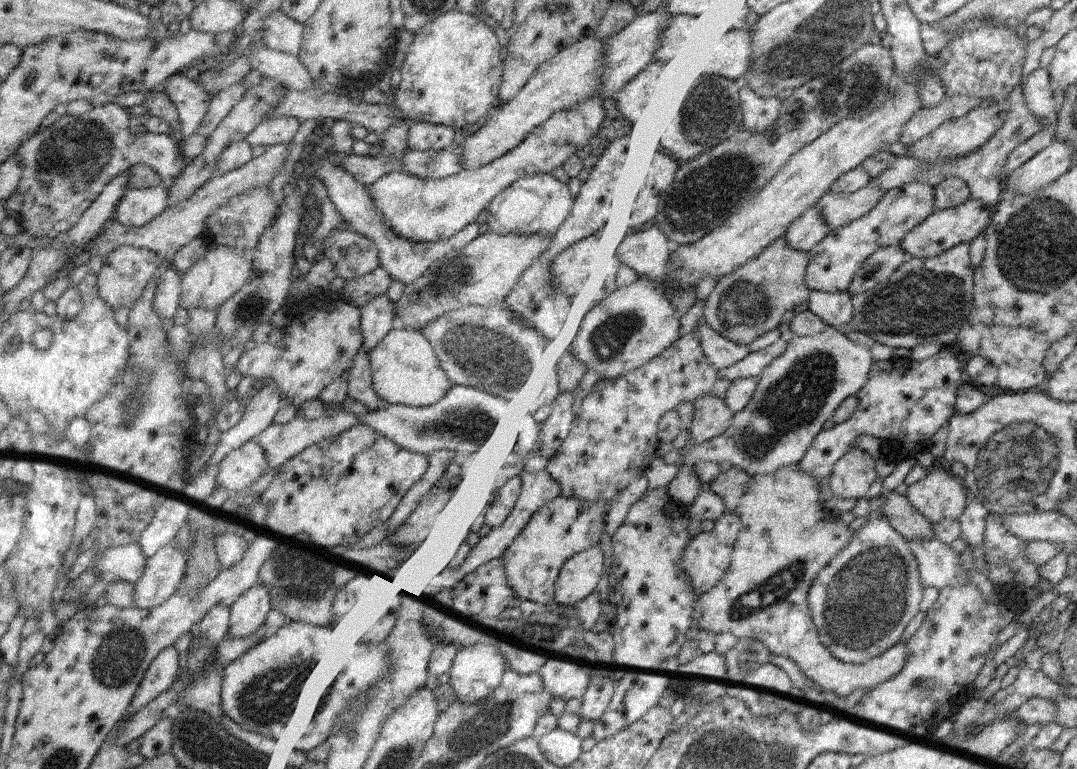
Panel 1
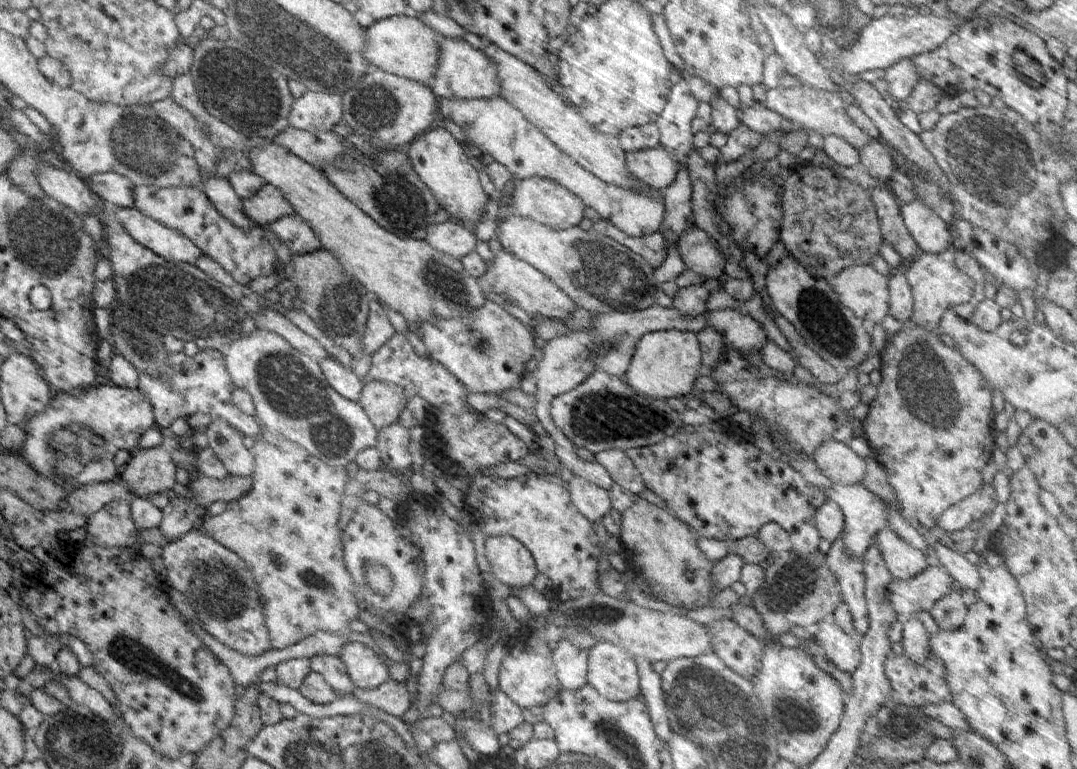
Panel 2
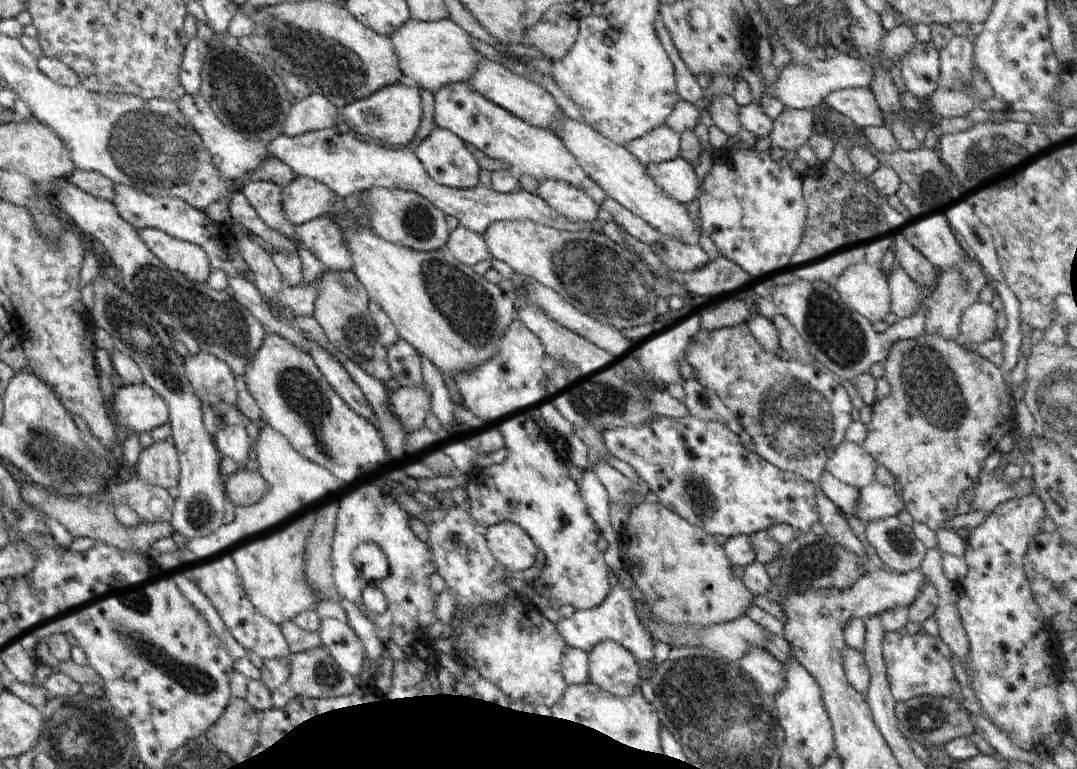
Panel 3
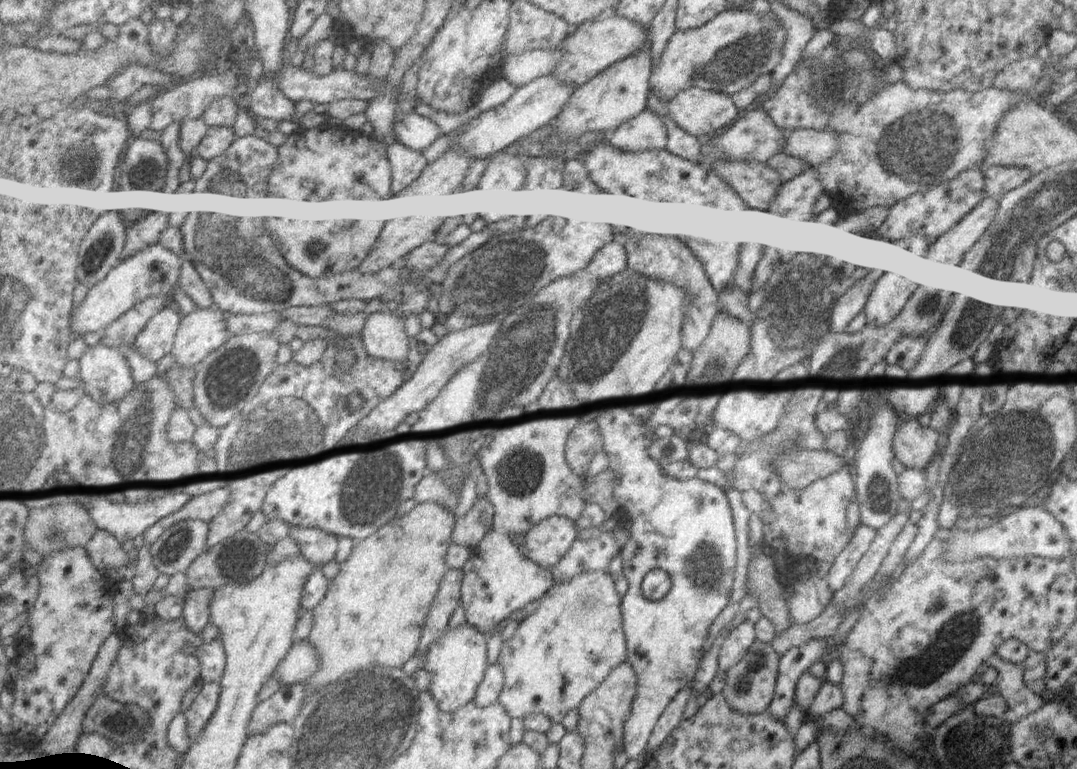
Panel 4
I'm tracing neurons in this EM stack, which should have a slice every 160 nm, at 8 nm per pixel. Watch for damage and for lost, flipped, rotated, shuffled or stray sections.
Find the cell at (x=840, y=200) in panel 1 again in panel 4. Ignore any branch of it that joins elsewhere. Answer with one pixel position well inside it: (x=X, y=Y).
(x=753, y=182)

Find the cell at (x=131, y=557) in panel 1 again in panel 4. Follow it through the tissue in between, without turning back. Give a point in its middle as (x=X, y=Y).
(x=256, y=620)

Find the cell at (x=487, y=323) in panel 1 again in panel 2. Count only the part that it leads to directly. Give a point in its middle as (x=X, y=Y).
(x=568, y=361)

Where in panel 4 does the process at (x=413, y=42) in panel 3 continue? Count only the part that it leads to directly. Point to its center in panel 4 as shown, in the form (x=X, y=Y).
(x=595, y=46)

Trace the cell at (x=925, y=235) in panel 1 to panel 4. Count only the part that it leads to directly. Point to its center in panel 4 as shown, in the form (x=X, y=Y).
(x=890, y=293)

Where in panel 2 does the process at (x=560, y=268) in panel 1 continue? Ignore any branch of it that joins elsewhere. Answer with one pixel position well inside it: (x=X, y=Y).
(x=509, y=281)

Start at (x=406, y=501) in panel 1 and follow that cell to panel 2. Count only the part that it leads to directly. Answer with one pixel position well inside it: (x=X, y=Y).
(x=624, y=471)

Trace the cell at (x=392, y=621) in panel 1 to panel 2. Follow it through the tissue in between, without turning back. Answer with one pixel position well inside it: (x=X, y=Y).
(x=741, y=652)

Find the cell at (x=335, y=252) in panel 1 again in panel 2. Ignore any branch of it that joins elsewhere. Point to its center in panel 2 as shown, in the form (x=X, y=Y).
(x=697, y=249)

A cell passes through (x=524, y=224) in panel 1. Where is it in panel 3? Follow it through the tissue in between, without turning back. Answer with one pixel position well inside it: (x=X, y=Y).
(x=567, y=200)

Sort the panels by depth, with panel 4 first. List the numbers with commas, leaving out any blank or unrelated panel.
4, 3, 2, 1

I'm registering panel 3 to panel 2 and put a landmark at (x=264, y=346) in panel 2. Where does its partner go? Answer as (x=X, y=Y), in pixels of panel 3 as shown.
(x=267, y=352)

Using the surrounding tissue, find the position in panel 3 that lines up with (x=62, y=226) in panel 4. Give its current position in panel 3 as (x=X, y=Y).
(x=1008, y=197)

